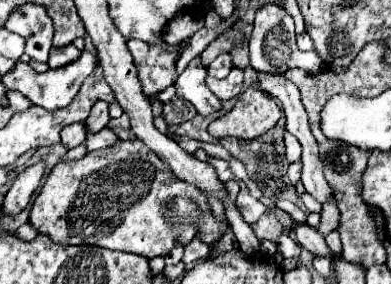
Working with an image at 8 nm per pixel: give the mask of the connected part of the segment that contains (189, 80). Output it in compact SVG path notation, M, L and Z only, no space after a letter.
M191 63L181 73L181 79L175 81L175 87L177 87L177 95L187 99L197 109L197 113L211 115L221 107L221 101L215 95L211 95L211 91L207 89L205 77L207 77L207 69L201 63L199 65Z

